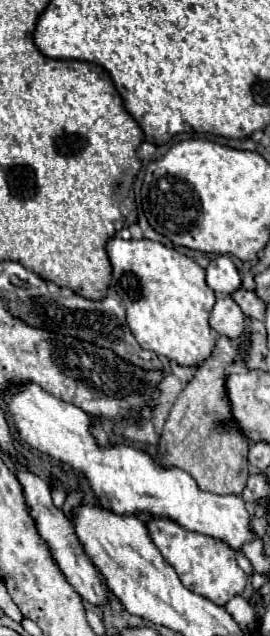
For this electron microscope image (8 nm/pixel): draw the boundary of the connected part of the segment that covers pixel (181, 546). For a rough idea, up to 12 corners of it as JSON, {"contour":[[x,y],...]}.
{"contour":[[173,520],[147,528],[185,588],[219,606],[243,592],[227,544]]}

